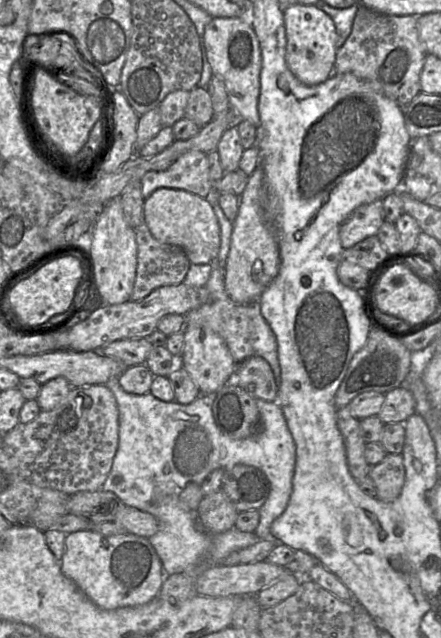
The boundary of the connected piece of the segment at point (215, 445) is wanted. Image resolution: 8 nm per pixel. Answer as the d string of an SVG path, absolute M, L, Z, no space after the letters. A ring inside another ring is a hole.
M111 378L106 383L116 399L119 410L119 442L111 470L101 489L114 493L125 505L150 513L157 519L159 530L148 540L162 563L164 573L167 576L182 573L188 568L197 566L202 560L207 560L213 565L222 565L231 553L254 545L260 539L271 538L271 525L285 511L290 500L296 463L296 445L281 407L274 401L255 399L263 421L262 432L244 439L233 439L224 434L214 420L212 395L200 395L187 405L176 401L164 402L150 392L143 395L126 392L120 386L118 378ZM238 464L260 469L270 482L268 497L259 509L259 524L254 532L242 532L233 527L224 533L211 536L200 528L197 511L190 511L180 502L180 493L189 482L201 485L213 470L219 468L230 470ZM156 492L159 492L158 501L153 500Z

